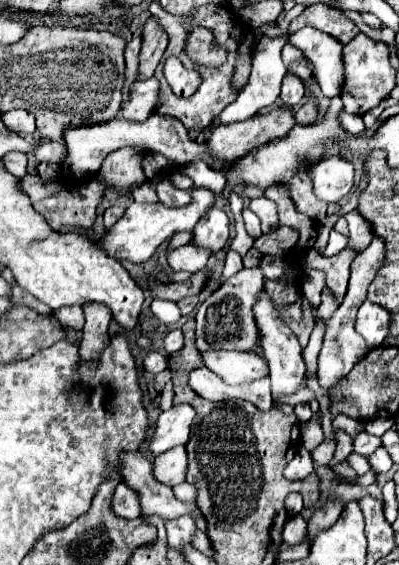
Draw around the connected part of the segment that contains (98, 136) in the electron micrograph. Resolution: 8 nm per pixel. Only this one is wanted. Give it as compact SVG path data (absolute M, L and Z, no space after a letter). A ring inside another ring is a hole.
M152 114L148 120L144 122L128 122L128 120L110 120L110 122L104 122L104 124L94 124L94 126L88 126L88 128L72 128L68 132L64 132L64 140L66 140L66 170L74 176L74 178L84 178L84 176L92 176L98 172L102 160L122 148L122 146L142 146L150 152L156 152L156 154L162 154L166 156L168 160L176 162L176 164L186 164L186 162L206 162L206 164L212 164L214 156L208 152L208 142L196 142L196 140L190 140L188 132L184 130L182 122L172 118L172 116L162 116L162 114Z

